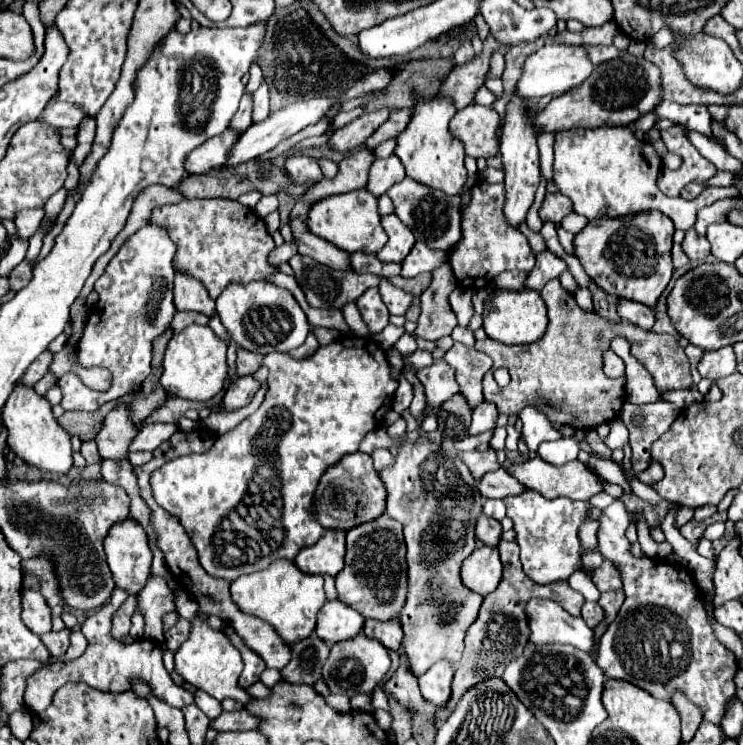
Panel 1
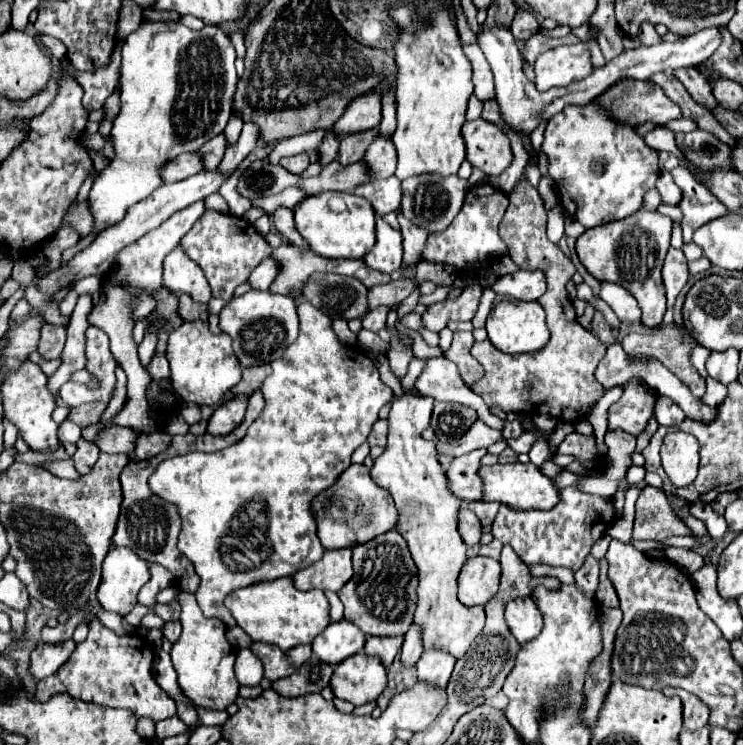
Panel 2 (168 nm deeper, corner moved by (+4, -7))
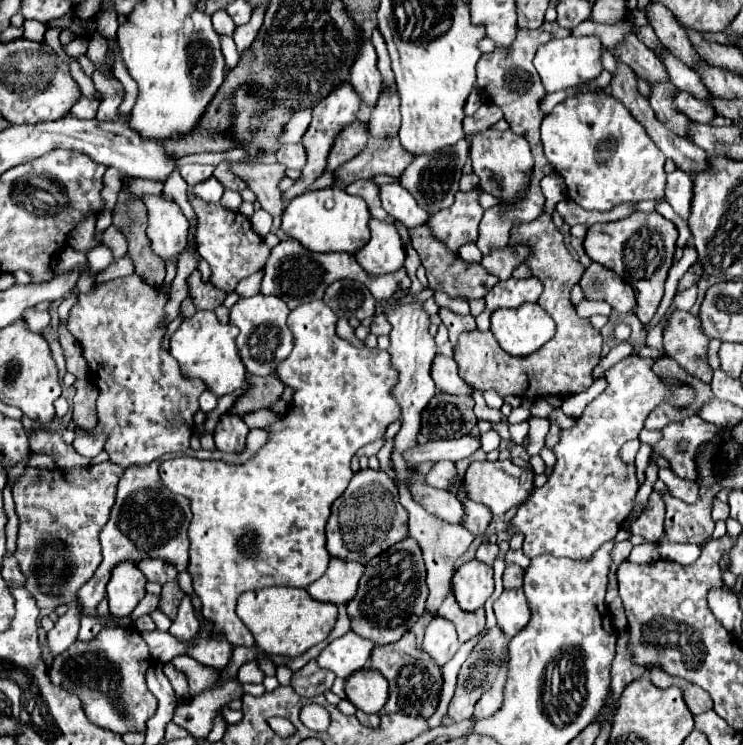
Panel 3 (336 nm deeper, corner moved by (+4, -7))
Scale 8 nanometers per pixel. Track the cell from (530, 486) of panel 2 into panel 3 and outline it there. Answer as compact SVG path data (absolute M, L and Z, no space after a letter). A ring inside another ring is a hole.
M511 459L505 461L473 461L465 473L465 485L467 485L467 497L479 503L485 503L493 515L503 515L513 507L525 505L535 489L533 485L533 471L527 467L515 465Z

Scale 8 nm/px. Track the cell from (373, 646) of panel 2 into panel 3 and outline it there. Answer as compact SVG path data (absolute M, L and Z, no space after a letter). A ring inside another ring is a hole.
M407 631L399 641L389 645L375 645L369 657L369 667L377 669L389 683L389 701L379 711L379 715L403 711L411 715L431 717L435 713L439 693L441 693L441 669L435 667L431 657L415 647L415 635Z

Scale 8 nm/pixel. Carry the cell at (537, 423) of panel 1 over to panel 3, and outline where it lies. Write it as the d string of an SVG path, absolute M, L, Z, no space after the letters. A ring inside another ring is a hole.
M633 353L607 369L605 377L609 387L587 405L573 429L563 429L561 441L555 445L557 463L549 481L531 493L531 501L523 505L507 525L509 537L515 533L523 535L523 553L529 559L545 553L553 557L587 559L617 535L639 489L635 465L625 465L619 459L619 447L639 437L647 415L663 397L673 397L679 407L693 399L693 389L687 385L663 385L651 369L653 363L653 359Z

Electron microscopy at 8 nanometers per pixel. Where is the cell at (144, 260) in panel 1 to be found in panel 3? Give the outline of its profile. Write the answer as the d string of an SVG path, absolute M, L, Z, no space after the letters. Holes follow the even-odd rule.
M209 177L209 179L201 181L201 183L197 183L197 185L191 189L191 193L193 193L197 199L203 199L203 201L207 201L207 203L219 203L219 199L221 199L221 195L223 195L223 185L221 185L221 181L219 181L217 177Z

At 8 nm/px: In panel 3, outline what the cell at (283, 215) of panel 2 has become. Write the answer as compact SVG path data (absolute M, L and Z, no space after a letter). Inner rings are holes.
M231 162L231 169L235 175L247 181L267 213L271 213L273 217L281 217L281 213L285 211L285 203L283 191L278 189L278 184L285 176L285 166L278 162L272 165Z

